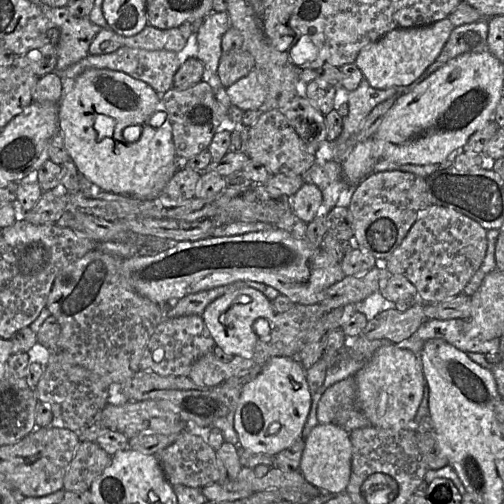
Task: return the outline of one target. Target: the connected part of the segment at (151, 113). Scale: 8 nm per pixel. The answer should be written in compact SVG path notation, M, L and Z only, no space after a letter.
M89 69L77 76L73 81L63 80L64 94L59 102L58 118L59 132L61 132L70 159L76 165L78 171L87 179L100 187L103 191L125 194L139 199L152 199L158 197L164 187L174 176L183 162L178 158L172 136L172 126L168 119L166 108L161 96L147 83L134 79L129 75L108 69Z

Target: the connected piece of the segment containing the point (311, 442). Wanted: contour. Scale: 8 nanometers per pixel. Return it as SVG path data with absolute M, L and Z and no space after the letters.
M335 424L315 426L305 439L299 472L305 480L322 492L346 491L351 476L352 446L350 433Z

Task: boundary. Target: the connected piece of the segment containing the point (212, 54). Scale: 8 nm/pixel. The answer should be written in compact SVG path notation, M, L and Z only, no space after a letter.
M211 12L205 18L197 33L198 53L197 58L203 63L204 70L217 74L218 65L222 56L222 37L231 27L228 12Z

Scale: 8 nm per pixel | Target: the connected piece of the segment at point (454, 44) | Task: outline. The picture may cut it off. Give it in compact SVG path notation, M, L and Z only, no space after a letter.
M482 19L477 22L454 27L437 59L417 80L409 85L411 88L398 89L400 95L410 92L414 87L451 59L464 53L488 50L487 36L488 19Z

